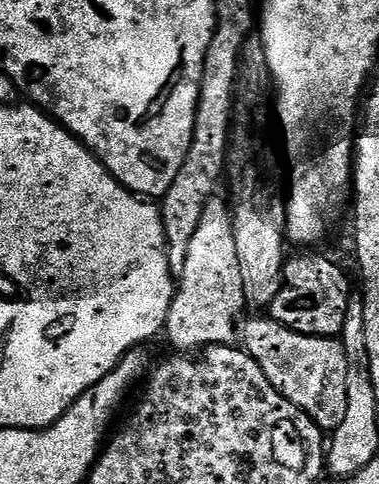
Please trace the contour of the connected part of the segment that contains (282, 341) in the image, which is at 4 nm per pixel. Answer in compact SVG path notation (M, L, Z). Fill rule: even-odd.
M264 316L248 320L241 342L274 386L279 387L283 395L305 411L324 432L334 432L341 420L345 420L353 375L347 350L339 338L302 334L283 326L270 316Z

